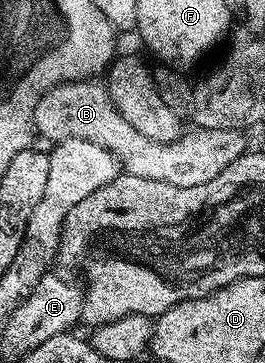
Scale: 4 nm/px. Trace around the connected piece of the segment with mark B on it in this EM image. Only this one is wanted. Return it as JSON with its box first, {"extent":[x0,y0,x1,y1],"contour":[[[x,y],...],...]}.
{"extent":[34,78,246,190],"contour":[[[96,78],[91,80],[72,80],[69,84],[54,86],[38,102],[38,106],[34,110],[34,122],[36,123],[37,133],[41,137],[44,135],[46,139],[52,140],[51,142],[70,139],[92,142],[94,146],[100,146],[102,150],[110,153],[113,159],[116,160],[117,165],[127,175],[169,184],[174,188],[203,190],[215,184],[216,179],[239,156],[243,156],[246,151],[244,140],[240,137],[243,135],[236,130],[210,130],[206,128],[203,130],[192,130],[189,136],[188,133],[181,135],[180,139],[176,140],[173,144],[150,142],[150,138],[142,138],[142,134],[138,134],[138,130],[134,130],[134,126],[130,126],[130,122],[126,122],[126,118],[122,118],[122,114],[118,114],[118,110],[110,98],[107,87]]]}

